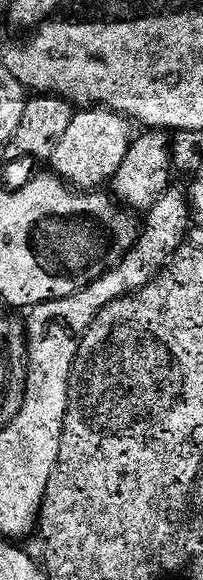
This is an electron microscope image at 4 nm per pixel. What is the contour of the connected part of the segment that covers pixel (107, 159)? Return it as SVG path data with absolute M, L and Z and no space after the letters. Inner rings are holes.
M82 108L77 111L68 124L64 136L53 143L50 154L49 169L57 174L67 186L83 192L94 192L105 184L113 183L116 172L120 172L120 164L124 164L124 156L128 156L128 148L132 141L130 134L131 119L105 108Z

